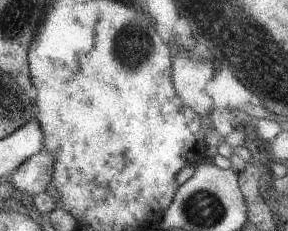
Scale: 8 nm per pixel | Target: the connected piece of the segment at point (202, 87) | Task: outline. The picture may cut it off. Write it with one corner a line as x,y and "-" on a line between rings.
180,50
173,57
173,79
180,98
205,119
217,108
214,98
208,94
208,82
212,78
212,70
208,66
212,64
200,62
185,50

